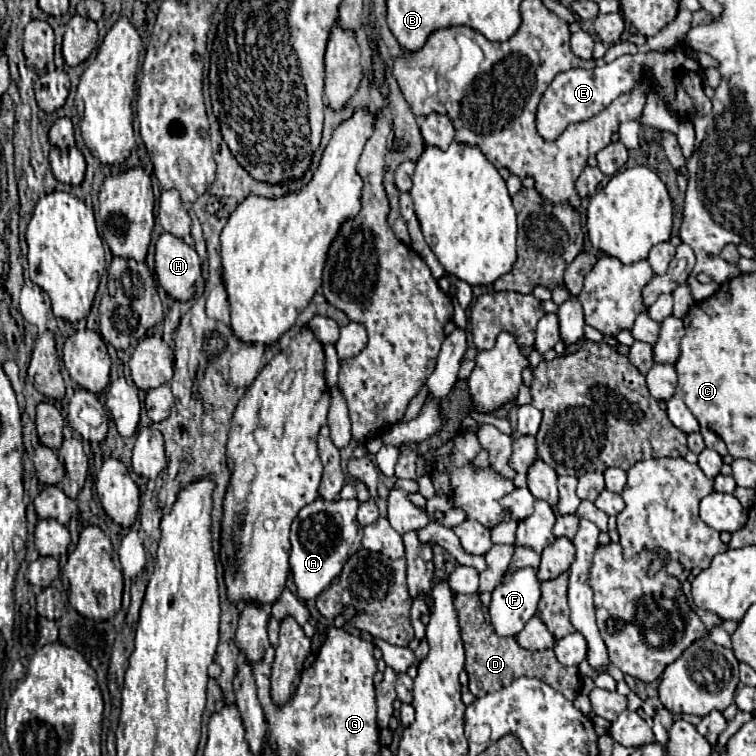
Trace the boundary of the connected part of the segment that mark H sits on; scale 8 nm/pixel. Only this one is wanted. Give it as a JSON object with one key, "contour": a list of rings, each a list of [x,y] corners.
{"contour":[[[168,232],[156,240],[156,278],[158,284],[176,300],[190,300],[202,276],[200,256],[194,246]]]}

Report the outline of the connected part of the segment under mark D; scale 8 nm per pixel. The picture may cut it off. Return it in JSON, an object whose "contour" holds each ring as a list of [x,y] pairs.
{"contour":[[[456,594],[454,596],[454,608],[458,612],[458,624],[460,624],[460,634],[466,650],[466,672],[470,676],[470,692],[480,698],[486,696],[488,692],[500,690],[502,686],[510,684],[514,678],[520,676],[534,676],[554,690],[562,692],[568,700],[574,700],[580,688],[580,674],[578,666],[560,666],[556,660],[554,648],[540,650],[540,652],[530,652],[522,646],[518,646],[514,636],[498,636],[494,632],[494,626],[488,616],[488,608],[480,602],[478,594]]]}

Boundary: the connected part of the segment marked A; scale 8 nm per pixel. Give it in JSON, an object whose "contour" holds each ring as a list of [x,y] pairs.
{"contour":[[[318,498],[310,506],[302,508],[298,518],[292,522],[290,568],[300,598],[304,600],[316,598],[342,572],[348,558],[360,550],[362,526],[358,526],[356,520],[358,506],[360,506],[358,500],[326,502]]]}

